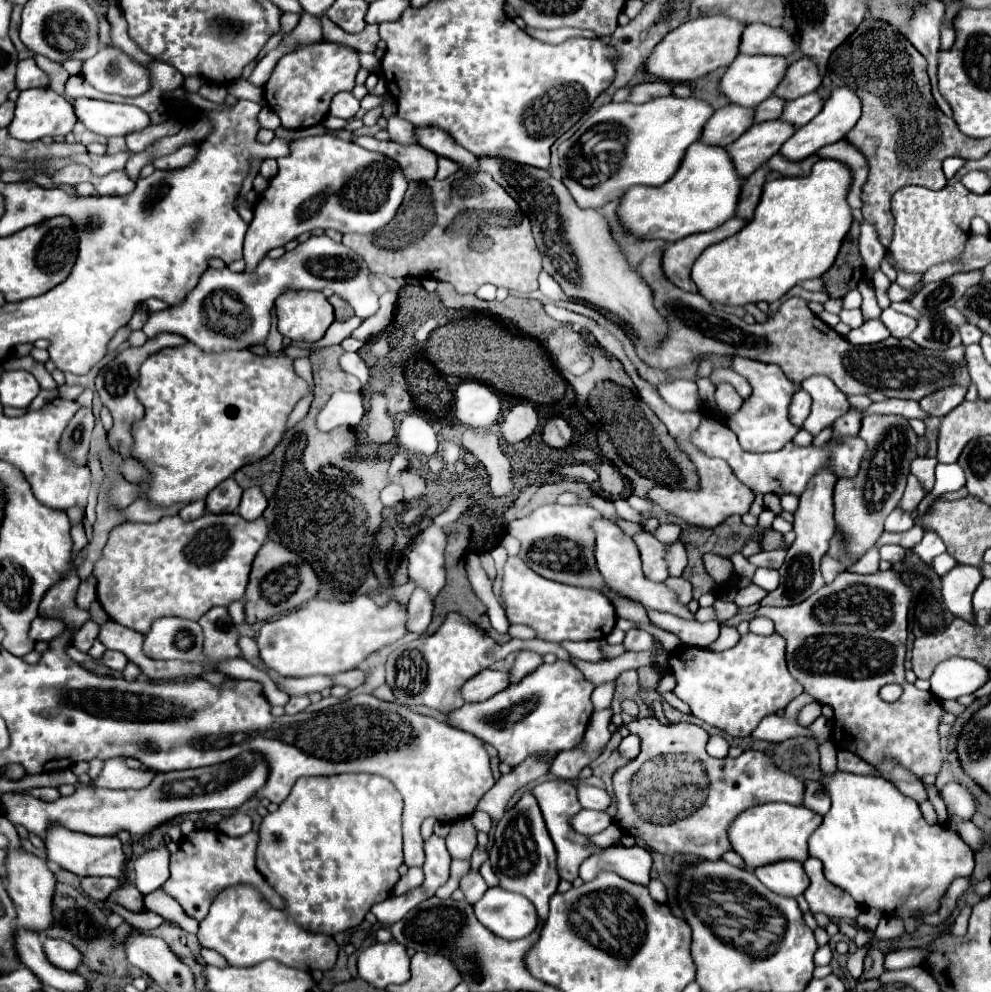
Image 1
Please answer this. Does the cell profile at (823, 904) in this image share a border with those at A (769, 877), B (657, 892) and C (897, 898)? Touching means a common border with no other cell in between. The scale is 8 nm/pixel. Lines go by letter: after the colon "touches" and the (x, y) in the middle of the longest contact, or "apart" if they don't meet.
A: touches (808, 877)
B: apart
C: touches (835, 884)

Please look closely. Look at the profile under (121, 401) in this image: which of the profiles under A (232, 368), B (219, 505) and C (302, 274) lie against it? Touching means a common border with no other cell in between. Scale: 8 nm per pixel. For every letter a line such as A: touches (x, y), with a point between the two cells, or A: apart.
A: touches (137, 387)
B: apart
C: touches (172, 332)

